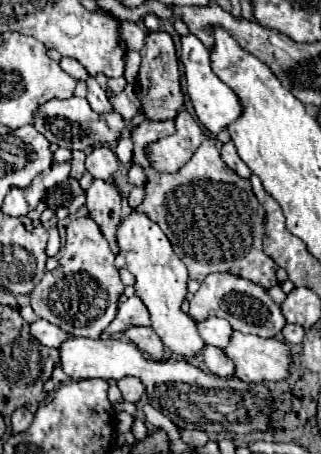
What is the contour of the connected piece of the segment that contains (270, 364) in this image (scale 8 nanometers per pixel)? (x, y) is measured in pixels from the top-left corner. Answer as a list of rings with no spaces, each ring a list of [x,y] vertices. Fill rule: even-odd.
[[[233,332],[225,354],[235,362],[235,376],[245,382],[281,382],[289,378],[291,348],[277,338]]]

